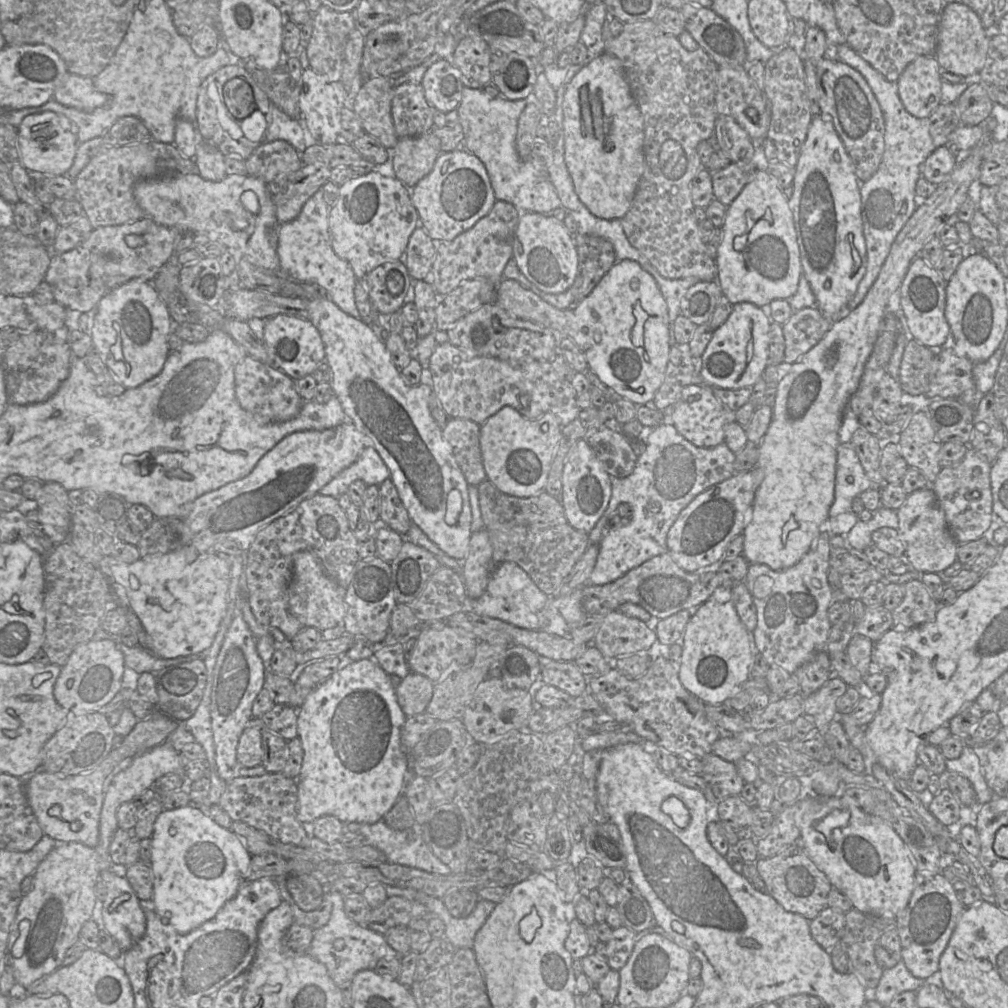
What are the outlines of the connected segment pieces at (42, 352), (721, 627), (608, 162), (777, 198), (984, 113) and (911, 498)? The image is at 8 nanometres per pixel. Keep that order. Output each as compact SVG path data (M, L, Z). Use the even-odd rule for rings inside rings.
M62 326L55 330L38 330L22 333L18 340L3 350L3 369L8 403L29 405L42 403L56 393L68 377L73 353L68 342L69 329Z
M708 599L692 611L682 640L682 656L677 664L680 682L705 704L720 705L749 679L755 654L752 632L740 620L731 602Z
M604 51L572 78L562 104L564 161L581 203L603 220L622 220L631 207L644 171L644 118L632 96L621 61Z
M758 159L758 170L728 207L722 228L724 238L716 258L716 280L733 305L749 302L770 316L769 304L775 299L792 297L803 271L793 213L782 189L767 173L766 164ZM743 235L747 235L747 242L744 249L738 252L734 249L734 240Z
M974 79L956 101L961 125L976 126L991 114L994 102L984 86Z
M931 486L908 494L896 510L898 532L905 544L905 555L919 573L941 573L958 560L958 543L952 536L945 513Z

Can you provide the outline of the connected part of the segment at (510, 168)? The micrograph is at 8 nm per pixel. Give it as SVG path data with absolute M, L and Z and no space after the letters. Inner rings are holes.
M463 86L462 99L457 107L459 123L463 128L464 140L459 150L469 151L477 156L484 164L496 201L505 201L521 212L548 213L559 207L561 203L549 179L544 161L537 156L521 159L516 149L516 134L519 116L529 98L510 101L502 96L492 97L482 89Z

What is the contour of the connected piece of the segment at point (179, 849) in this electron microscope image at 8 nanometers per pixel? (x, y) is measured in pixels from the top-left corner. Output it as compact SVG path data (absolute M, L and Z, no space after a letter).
M196 805L164 809L154 823L151 838L155 911L168 918L180 934L215 917L245 882L252 855L232 830L221 827Z

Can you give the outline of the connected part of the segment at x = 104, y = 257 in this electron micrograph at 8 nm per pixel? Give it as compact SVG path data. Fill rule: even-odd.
M148 217L121 225L95 228L88 239L74 249L52 253L44 281L51 286L56 303L66 310L88 312L105 295L130 280L152 282L160 268L175 254L176 239L182 232L159 225ZM129 234L142 236L145 244L129 247L125 242L125 236Z

